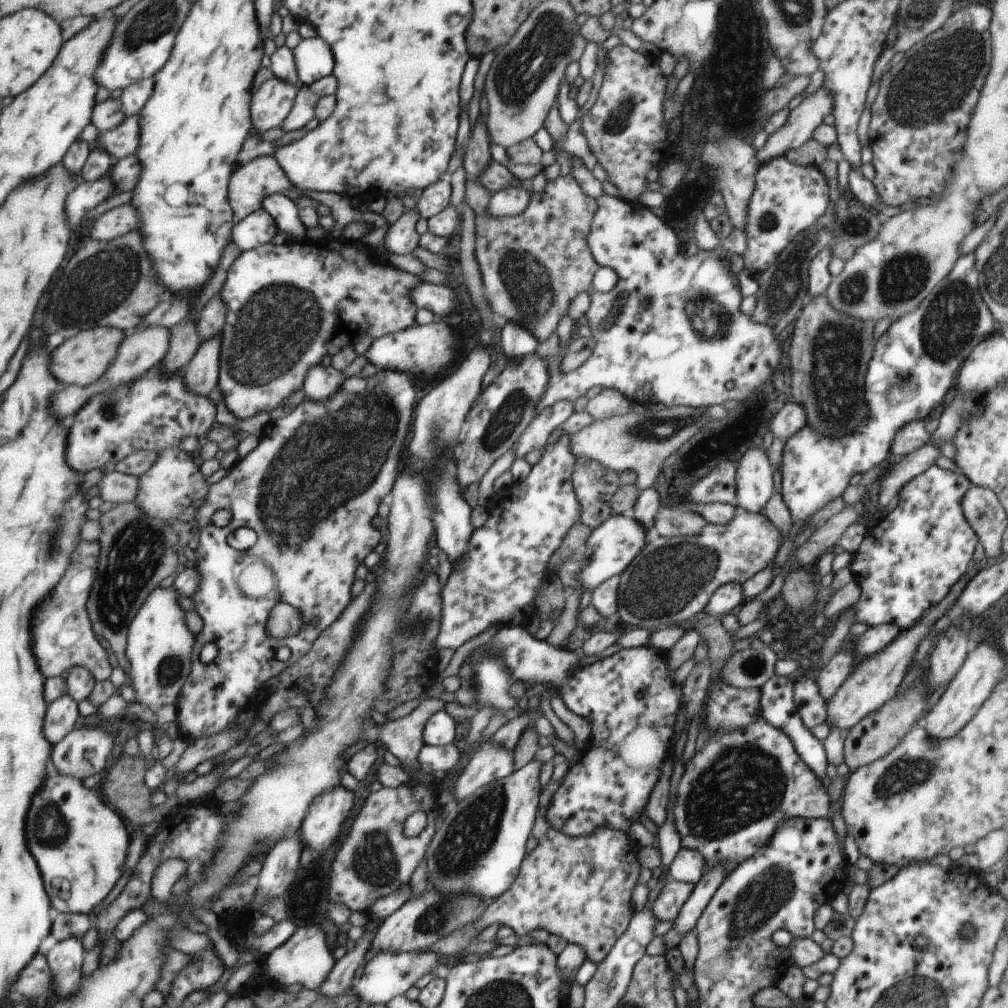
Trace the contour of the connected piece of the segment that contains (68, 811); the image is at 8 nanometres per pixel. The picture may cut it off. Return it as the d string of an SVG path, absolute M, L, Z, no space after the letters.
M58 770L46 776L44 788L38 792L34 806L30 808L28 838L30 850L34 850L34 856L42 866L42 874L46 874L50 894L54 894L54 906L60 912L94 915L94 909L112 894L120 878L126 874L126 862L132 854L133 834L128 832L126 823L106 796L93 787L88 788L82 778L64 776Z

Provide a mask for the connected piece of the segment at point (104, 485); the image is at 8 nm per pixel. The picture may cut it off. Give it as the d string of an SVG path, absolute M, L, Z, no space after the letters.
M118 470L108 472L98 484L101 497L114 506L134 502L140 494L140 477Z

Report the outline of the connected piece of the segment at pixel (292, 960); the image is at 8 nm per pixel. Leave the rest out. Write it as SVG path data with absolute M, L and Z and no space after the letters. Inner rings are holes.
M310 924L300 927L286 944L269 955L260 976L268 976L284 986L303 984L304 987L319 990L328 982L336 966L338 960L334 958L333 950L328 948L326 932L318 925Z

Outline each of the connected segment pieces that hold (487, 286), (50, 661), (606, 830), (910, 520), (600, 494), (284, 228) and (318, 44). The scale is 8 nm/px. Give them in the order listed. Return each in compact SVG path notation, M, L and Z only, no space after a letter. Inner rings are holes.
M479 118L472 128L472 136L469 138L469 143L467 144L467 151L465 152L465 158L463 162L463 166L466 171L466 182L465 182L465 200L472 207L475 214L475 258L479 264L480 270L482 270L482 278L484 278L484 294L488 296L488 300L490 300L490 306L492 306L492 310L496 312L496 314L500 314L500 316L504 316L504 319L508 318L507 321L514 322L514 324L520 324L522 328L526 328L526 330L530 330L540 343L542 342L550 342L550 338L554 338L554 334L558 334L558 330L562 330L562 322L566 322L566 318L570 318L570 305L573 302L573 299L577 296L577 294L585 294L588 290L594 290L594 278L598 278L598 270L602 270L602 266L598 265L596 259L593 258L592 250L589 246L588 239L590 238L590 234L592 234L592 225L594 222L594 218L599 210L599 204L596 199L594 199L589 194L583 190L580 186L580 183L577 179L572 178L572 176L559 176L556 180L548 181L546 184L546 188L544 188L544 192L540 192L540 194L533 194L531 196L531 200L528 208L521 215L516 215L513 217L502 216L502 218L494 218L490 217L488 214L488 199L490 197L490 192L478 182L478 176L480 176L480 172L490 164L492 161L492 157L490 154L490 139L488 137L488 132L486 132L487 124L484 124L484 120Z
M84 539L78 546L78 550L74 552L74 562L70 564L66 578L36 608L34 652L46 678L67 677L70 670L76 666L90 668L100 682L106 682L113 677L115 668L110 662L110 654L96 636L97 631L89 611L90 598L92 598L94 584L98 582L98 572L101 569L101 556L101 542L90 542Z
M599 827L580 838L572 838L560 830L549 828L529 857L522 862L521 874L518 874L513 886L506 890L504 896L492 902L488 922L508 926L518 936L524 936L532 930L547 930L550 935L560 936L567 943L578 944L588 959L598 965L605 961L626 933L630 920L633 920L630 901L640 870L636 850L636 844L628 840L622 830L612 827Z
M931 465L929 470L926 470L923 474L920 474L917 478L914 478L909 485L906 485L900 493L900 500L898 500L898 506L890 512L885 519L878 521L878 523L868 528L867 536L859 547L859 551L852 555L852 562L849 564L850 570L858 575L858 581L860 582L860 588L862 594L860 600L856 602L852 607L853 622L867 624L869 627L876 627L877 625L892 624L895 625L901 631L910 629L928 610L932 609L937 603L940 603L944 598L948 597L950 592L954 590L954 586L962 579L962 576L966 574L966 570L970 567L970 562L974 558L974 552L976 552L976 544L978 544L977 532L973 530L972 524L965 518L964 508L961 503L964 501L965 495L970 489L970 482L966 476L962 476L961 472L952 470L942 470L936 465Z
M577 459L573 482L581 503L581 520L586 527L594 530L613 514L611 499L621 486L619 475L598 462Z
M283 193L272 194L266 198L264 209L269 209L274 215L278 226L280 226L280 231L290 234L290 241L305 237L310 238L307 236L306 225L300 218L301 208L298 207L296 200L292 200Z
M320 35L303 39L295 52L300 78L306 85L316 84L335 74L337 58L333 46Z

